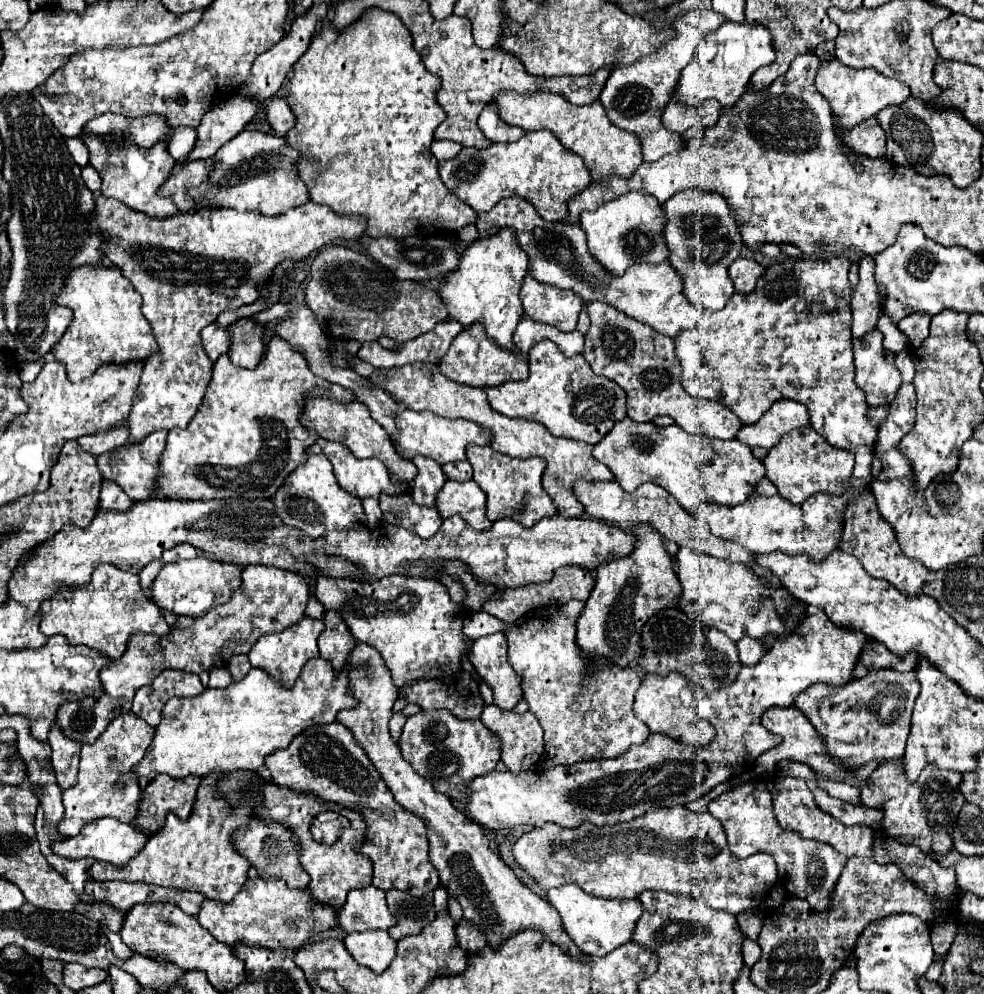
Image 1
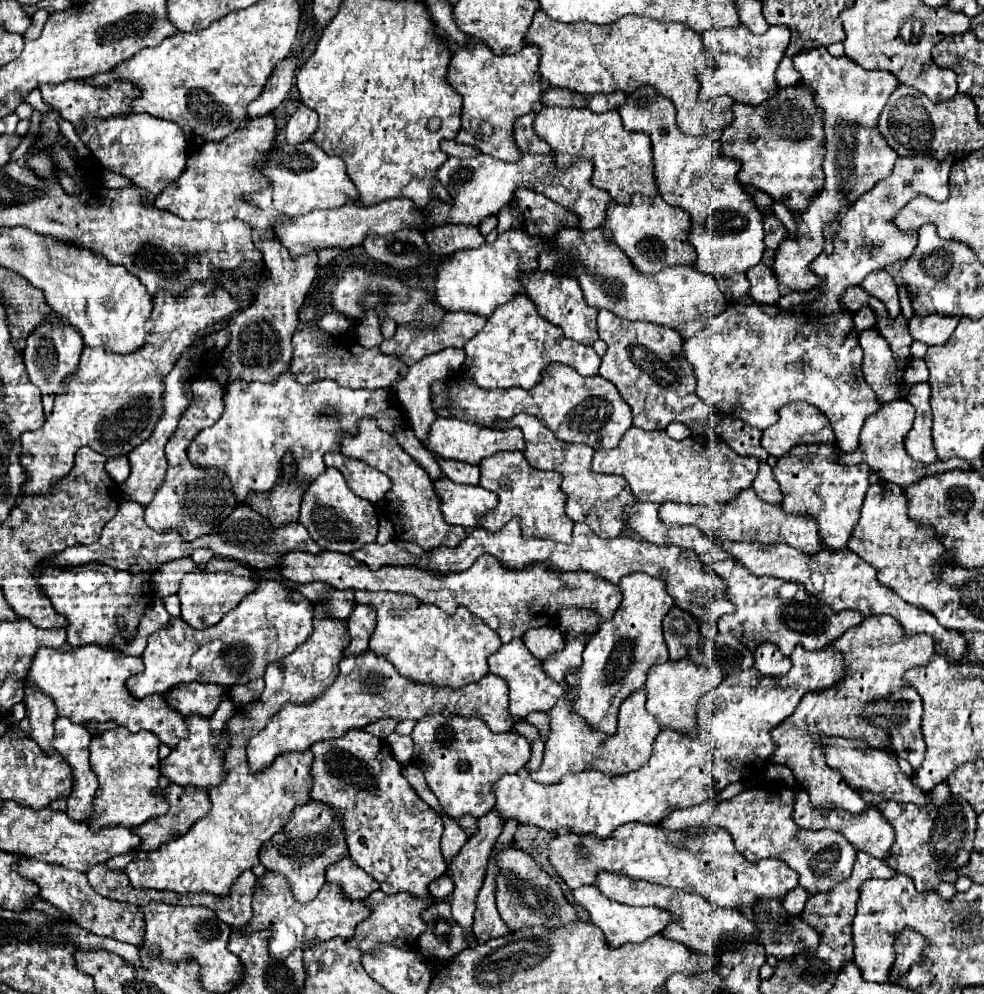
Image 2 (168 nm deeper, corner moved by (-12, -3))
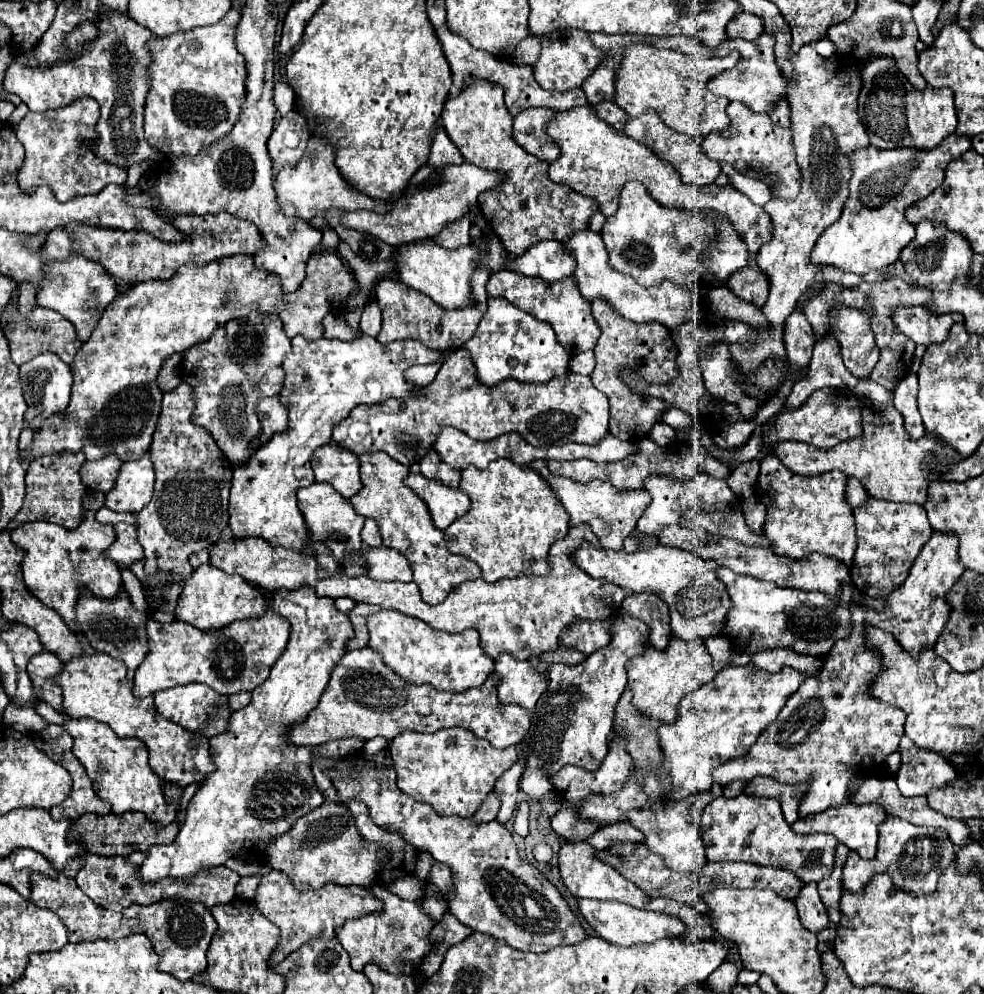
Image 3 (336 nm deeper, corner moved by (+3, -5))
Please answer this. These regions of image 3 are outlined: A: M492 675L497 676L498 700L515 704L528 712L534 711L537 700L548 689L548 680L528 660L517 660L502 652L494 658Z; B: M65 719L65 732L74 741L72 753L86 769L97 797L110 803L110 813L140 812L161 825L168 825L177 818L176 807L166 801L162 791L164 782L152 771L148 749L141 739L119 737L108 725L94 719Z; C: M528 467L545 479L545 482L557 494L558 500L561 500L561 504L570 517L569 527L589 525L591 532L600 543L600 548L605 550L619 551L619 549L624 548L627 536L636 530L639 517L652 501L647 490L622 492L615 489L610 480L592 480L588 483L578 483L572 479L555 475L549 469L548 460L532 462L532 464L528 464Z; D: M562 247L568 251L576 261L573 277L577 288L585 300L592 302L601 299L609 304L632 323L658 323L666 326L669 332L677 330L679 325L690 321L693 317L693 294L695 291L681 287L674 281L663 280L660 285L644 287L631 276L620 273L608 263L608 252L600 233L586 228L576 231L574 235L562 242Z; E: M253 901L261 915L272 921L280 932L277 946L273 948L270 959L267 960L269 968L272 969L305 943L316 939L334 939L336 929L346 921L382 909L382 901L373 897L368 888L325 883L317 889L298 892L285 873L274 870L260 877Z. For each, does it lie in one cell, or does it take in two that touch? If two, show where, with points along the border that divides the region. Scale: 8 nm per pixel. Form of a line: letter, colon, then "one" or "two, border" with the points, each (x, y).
A: one
B: one
C: one
D: one
E: one

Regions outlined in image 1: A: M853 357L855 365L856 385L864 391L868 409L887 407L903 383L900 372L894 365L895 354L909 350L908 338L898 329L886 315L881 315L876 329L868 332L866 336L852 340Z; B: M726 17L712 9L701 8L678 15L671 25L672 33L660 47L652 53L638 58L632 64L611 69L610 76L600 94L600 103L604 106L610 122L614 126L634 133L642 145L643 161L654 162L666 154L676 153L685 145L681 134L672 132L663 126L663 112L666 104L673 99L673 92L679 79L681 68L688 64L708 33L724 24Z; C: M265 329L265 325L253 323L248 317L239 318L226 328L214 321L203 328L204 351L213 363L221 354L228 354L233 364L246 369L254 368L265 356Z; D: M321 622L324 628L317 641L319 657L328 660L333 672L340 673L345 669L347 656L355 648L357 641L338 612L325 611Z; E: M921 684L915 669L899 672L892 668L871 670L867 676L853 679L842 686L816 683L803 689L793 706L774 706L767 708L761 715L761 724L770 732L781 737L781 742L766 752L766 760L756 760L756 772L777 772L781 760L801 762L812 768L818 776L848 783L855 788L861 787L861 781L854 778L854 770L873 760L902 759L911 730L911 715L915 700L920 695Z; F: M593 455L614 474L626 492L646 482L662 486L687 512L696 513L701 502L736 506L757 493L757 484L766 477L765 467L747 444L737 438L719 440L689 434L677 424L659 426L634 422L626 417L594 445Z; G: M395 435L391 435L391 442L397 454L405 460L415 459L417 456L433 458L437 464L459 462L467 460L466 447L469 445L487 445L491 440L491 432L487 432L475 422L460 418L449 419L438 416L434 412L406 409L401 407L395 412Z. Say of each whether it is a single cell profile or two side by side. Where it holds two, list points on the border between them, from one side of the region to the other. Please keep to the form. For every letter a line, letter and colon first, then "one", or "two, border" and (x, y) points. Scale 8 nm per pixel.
A: two, border (876, 328), (882, 335), (882, 345), (894, 354)
B: one
C: two, border (229, 326), (231, 346), (227, 353)
D: one
E: two, border (793, 706), (807, 719), (820, 736), (827, 755), (834, 761), (853, 770)
F: one
G: one

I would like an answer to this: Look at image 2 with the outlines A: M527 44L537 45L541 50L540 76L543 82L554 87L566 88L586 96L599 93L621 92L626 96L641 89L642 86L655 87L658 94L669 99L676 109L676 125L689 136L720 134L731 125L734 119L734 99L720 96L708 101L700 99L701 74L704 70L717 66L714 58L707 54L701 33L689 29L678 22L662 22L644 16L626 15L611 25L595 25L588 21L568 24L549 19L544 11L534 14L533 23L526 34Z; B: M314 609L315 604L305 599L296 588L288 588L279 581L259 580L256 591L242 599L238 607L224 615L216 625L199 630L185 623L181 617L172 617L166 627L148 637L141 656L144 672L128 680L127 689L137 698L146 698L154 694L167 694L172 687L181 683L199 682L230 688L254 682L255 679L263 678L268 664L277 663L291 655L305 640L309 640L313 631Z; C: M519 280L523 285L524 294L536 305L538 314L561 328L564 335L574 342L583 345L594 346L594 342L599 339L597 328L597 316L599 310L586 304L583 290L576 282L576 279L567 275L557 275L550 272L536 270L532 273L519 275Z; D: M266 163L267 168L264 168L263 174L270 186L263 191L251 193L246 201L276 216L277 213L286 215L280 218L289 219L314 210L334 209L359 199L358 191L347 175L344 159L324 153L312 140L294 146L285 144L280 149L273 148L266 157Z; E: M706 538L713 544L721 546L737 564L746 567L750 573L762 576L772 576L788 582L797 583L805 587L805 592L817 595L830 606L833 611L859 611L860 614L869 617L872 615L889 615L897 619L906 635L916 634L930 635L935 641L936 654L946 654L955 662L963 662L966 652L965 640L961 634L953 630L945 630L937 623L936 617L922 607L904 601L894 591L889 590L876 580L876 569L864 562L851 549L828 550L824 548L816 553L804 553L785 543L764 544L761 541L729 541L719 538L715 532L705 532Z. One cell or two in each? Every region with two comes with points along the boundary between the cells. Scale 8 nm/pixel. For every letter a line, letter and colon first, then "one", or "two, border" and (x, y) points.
A: one
B: one
C: one
D: one
E: one

